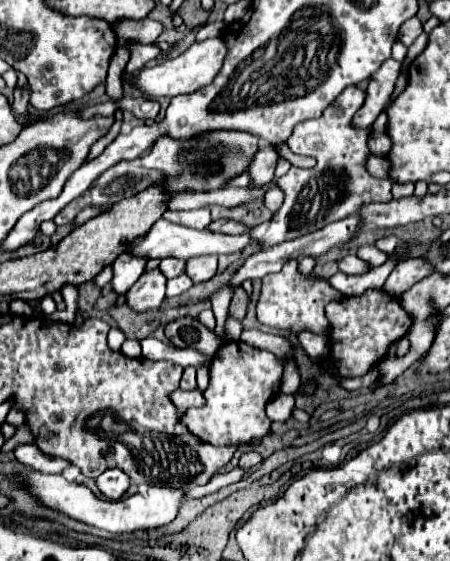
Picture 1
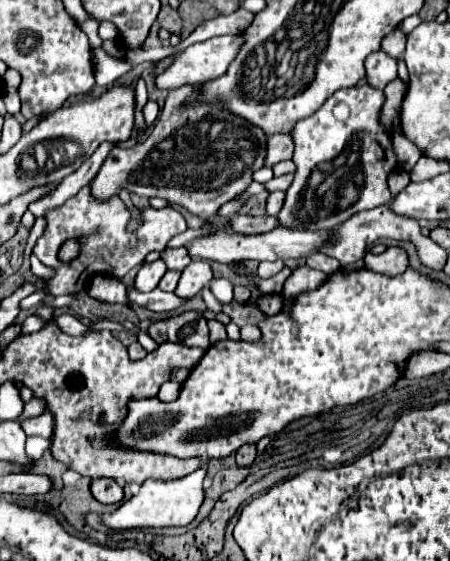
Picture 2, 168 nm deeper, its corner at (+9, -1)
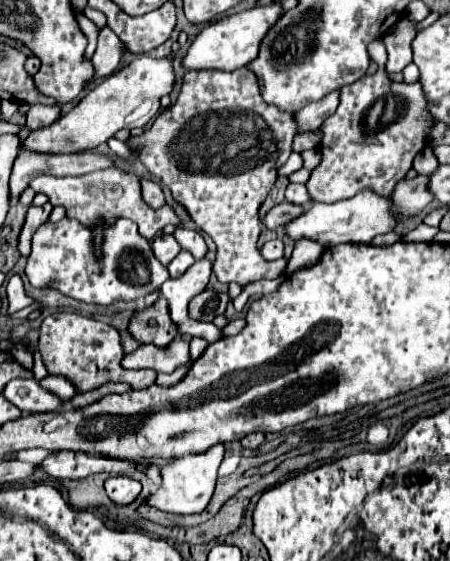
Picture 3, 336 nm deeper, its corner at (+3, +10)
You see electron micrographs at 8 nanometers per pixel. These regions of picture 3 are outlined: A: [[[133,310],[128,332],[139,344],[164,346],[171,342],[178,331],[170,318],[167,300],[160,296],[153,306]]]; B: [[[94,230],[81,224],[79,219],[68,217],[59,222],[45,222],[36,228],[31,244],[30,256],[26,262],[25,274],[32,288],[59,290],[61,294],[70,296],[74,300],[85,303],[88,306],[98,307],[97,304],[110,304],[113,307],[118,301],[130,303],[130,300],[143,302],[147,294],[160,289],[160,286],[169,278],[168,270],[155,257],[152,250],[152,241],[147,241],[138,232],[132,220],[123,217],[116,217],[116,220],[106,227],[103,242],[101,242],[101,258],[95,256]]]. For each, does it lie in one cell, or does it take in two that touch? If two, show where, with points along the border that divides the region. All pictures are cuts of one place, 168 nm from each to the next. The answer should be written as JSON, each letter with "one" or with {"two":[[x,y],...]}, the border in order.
{"A":"one","B":"one"}

